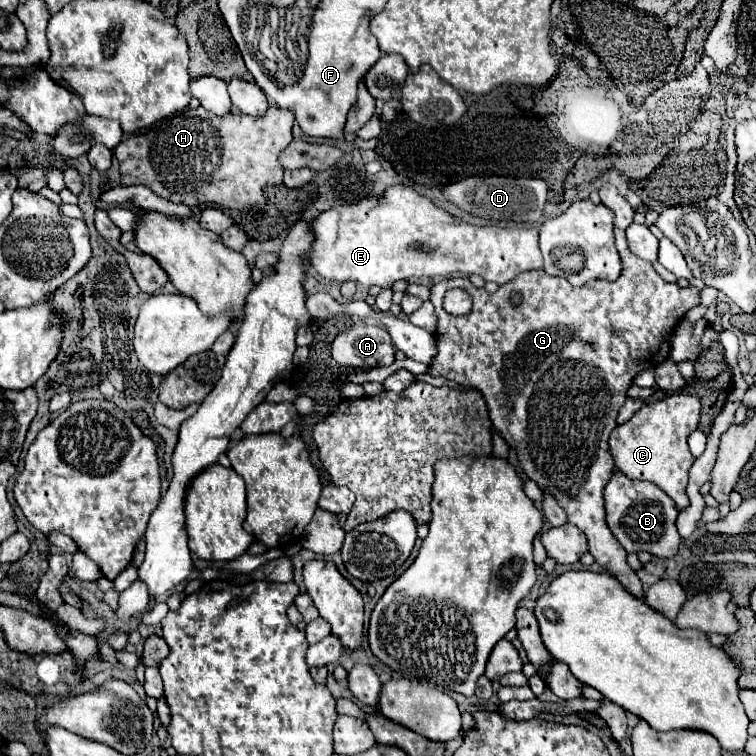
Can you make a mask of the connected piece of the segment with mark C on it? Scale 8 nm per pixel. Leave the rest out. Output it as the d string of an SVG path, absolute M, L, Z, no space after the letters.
M670 395L658 403L642 405L642 409L624 425L618 425L610 433L610 453L614 457L616 471L624 473L628 479L650 481L658 485L682 511L690 505L686 495L688 471L694 457L688 449L688 435L696 431L700 421L700 401L694 395Z

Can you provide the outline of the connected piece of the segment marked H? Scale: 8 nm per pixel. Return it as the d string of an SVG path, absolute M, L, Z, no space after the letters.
M270 105L262 117L250 117L244 113L228 113L228 115L214 115L204 107L198 109L184 109L168 119L162 121L160 129L150 129L144 135L134 135L124 139L116 149L116 159L120 161L122 185L142 183L148 185L156 195L170 199L174 203L184 205L220 205L232 209L264 209L264 195L262 189L266 185L280 185L284 169L278 161L280 151L292 141L292 125L294 113L290 109L280 109Z

